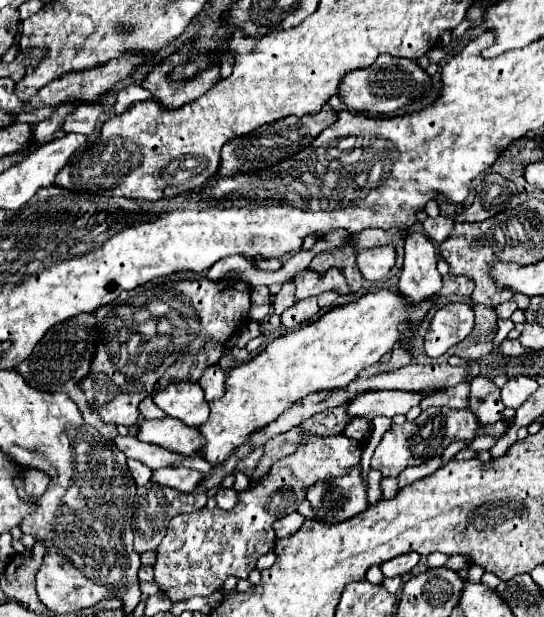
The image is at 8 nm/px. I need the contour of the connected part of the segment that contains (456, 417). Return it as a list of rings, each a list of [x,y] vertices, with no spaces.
[[[426,409],[418,419],[406,421],[404,425],[392,425],[378,443],[372,455],[372,469],[378,469],[384,477],[398,477],[406,467],[416,467],[436,455],[442,455],[444,449],[458,439],[474,439],[476,435],[502,435],[508,429],[508,423],[494,423],[480,427],[472,411],[450,411],[450,409]]]

